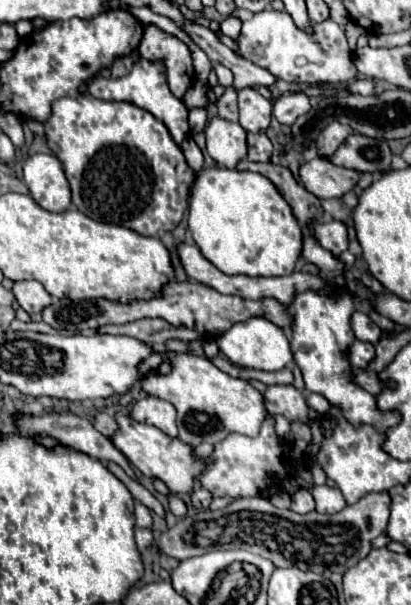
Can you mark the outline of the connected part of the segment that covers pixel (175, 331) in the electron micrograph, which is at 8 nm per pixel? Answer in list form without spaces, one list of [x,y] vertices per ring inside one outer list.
[[[143,318],[143,320],[135,320],[129,324],[121,324],[121,326],[103,326],[103,328],[99,328],[99,332],[133,336],[159,350],[163,350],[165,340],[169,340],[169,338],[179,338],[185,342],[199,338],[199,334],[195,334],[195,330],[187,330],[185,326],[171,326],[169,322],[163,322],[163,318]]]

